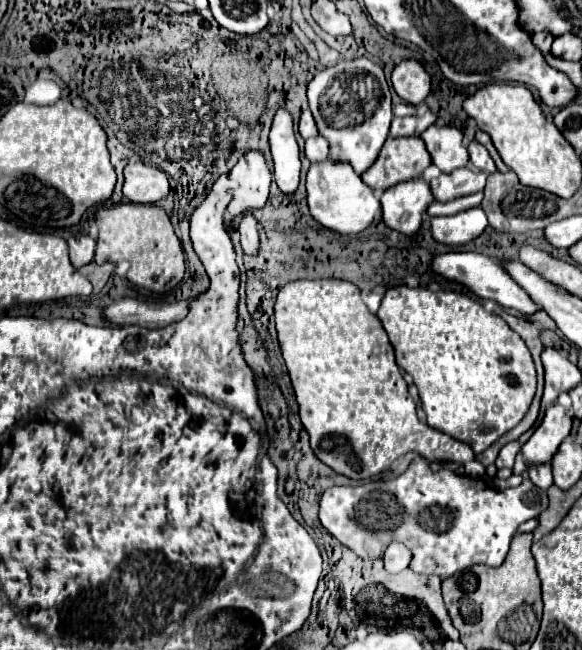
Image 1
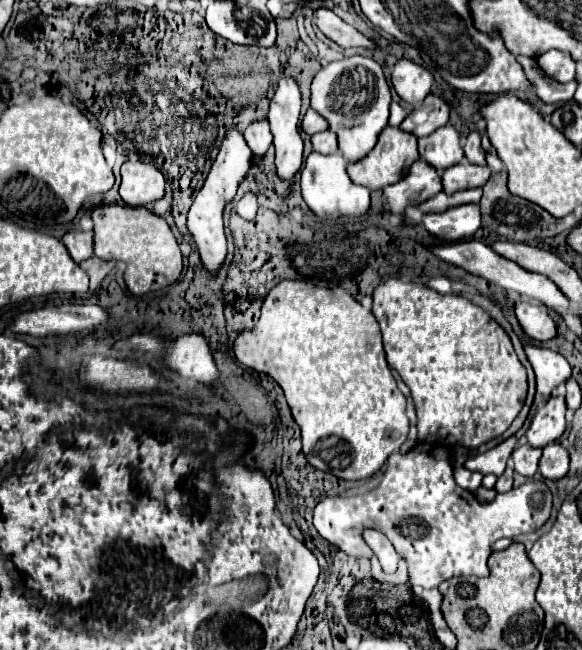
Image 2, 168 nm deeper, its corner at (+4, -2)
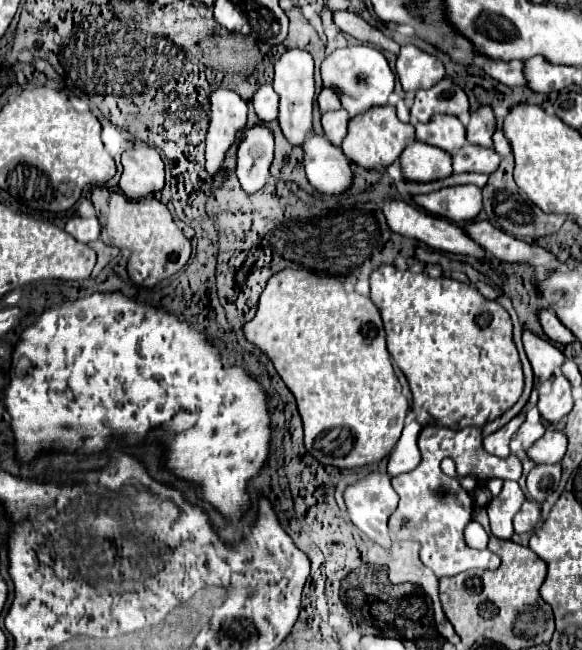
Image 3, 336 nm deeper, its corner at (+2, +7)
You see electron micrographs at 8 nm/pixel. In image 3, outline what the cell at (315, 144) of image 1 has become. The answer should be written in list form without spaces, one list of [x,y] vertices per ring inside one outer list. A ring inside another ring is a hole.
[[[341,109],[323,113],[323,117],[321,117],[325,137],[337,147],[341,145],[343,137],[347,135],[347,123],[349,123],[349,115],[347,115],[347,111],[341,111]]]

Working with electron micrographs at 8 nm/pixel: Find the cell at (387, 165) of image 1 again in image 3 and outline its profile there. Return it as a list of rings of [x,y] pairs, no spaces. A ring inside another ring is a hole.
[[[375,107],[375,111],[367,111],[367,115],[359,115],[359,119],[349,121],[349,133],[343,139],[343,153],[363,169],[389,167],[397,161],[397,157],[407,147],[407,141],[415,139],[415,127],[411,123],[401,123],[395,115],[395,107]]]

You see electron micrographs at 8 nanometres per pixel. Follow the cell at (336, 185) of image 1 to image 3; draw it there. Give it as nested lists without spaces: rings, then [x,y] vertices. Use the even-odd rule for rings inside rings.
[[[309,135],[303,143],[305,173],[311,187],[321,195],[341,195],[355,179],[351,161],[323,135]]]

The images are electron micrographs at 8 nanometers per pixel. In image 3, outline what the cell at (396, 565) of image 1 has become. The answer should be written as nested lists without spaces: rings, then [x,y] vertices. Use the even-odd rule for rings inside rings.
[[[369,473],[367,477],[363,477],[361,481],[349,485],[345,489],[345,505],[347,505],[347,513],[351,523],[363,531],[369,539],[373,539],[377,545],[391,549],[391,539],[389,539],[389,531],[387,531],[387,519],[391,515],[391,511],[395,511],[397,507],[397,493],[391,487],[391,481],[387,475],[381,473]]]

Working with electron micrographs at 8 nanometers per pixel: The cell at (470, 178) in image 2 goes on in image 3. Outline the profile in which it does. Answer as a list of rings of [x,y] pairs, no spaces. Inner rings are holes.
[[[471,143],[463,145],[453,155],[453,173],[487,173],[491,175],[499,167],[501,157],[493,149],[475,147]]]

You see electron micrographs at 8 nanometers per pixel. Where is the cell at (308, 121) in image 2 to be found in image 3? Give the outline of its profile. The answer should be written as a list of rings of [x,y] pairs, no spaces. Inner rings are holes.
[[[323,89],[323,91],[319,93],[319,97],[317,97],[317,105],[319,105],[319,111],[321,111],[321,113],[341,109],[341,107],[339,107],[339,99],[337,99],[335,91],[331,91],[331,89]]]

